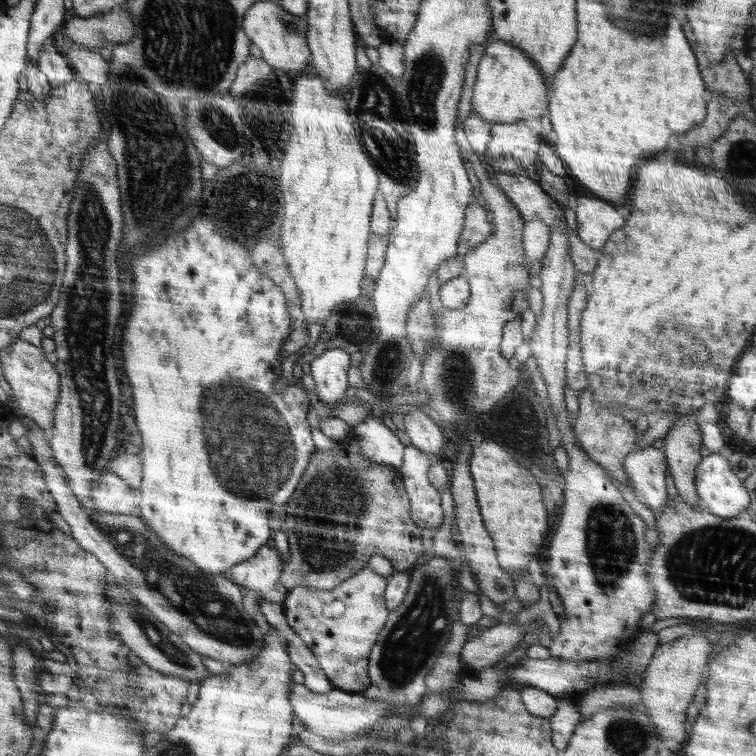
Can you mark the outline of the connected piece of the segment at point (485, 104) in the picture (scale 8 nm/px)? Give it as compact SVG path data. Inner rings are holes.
M500 39L485 48L477 69L470 114L478 114L488 124L532 122L548 111L548 87L539 66L518 47Z

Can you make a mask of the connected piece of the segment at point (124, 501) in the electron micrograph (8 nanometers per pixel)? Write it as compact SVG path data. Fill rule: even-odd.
M106 471L89 491L90 500L97 510L112 514L133 514L138 509L138 492L113 472Z

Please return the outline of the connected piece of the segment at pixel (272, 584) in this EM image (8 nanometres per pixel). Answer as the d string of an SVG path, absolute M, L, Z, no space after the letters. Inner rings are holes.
M261 546L252 558L232 565L232 582L244 592L253 590L260 599L282 604L288 593L280 582L284 561L276 549Z

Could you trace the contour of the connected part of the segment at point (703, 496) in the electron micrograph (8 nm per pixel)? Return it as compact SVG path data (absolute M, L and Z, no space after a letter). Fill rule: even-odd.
M712 452L702 457L695 470L695 487L699 504L722 518L744 515L750 504L747 488L732 470L728 452Z

